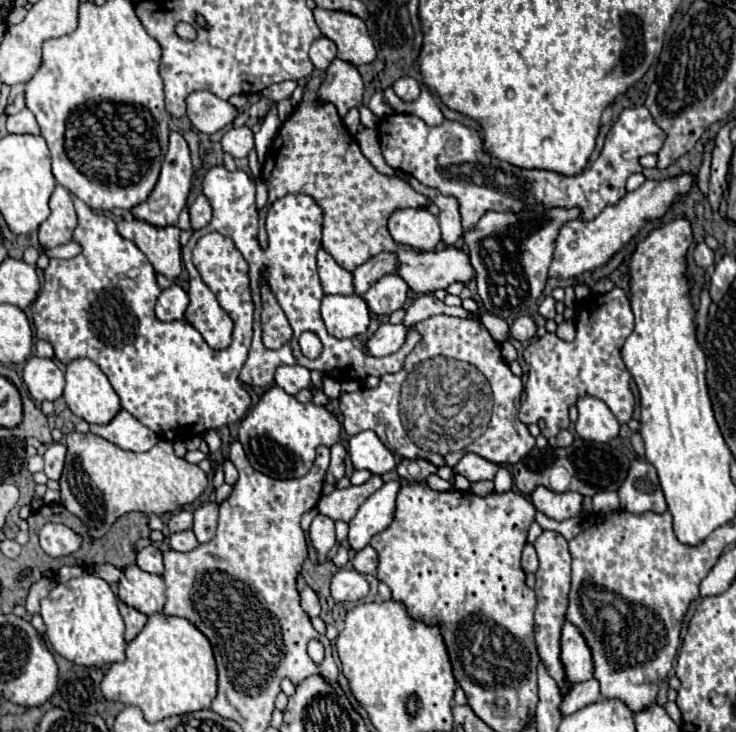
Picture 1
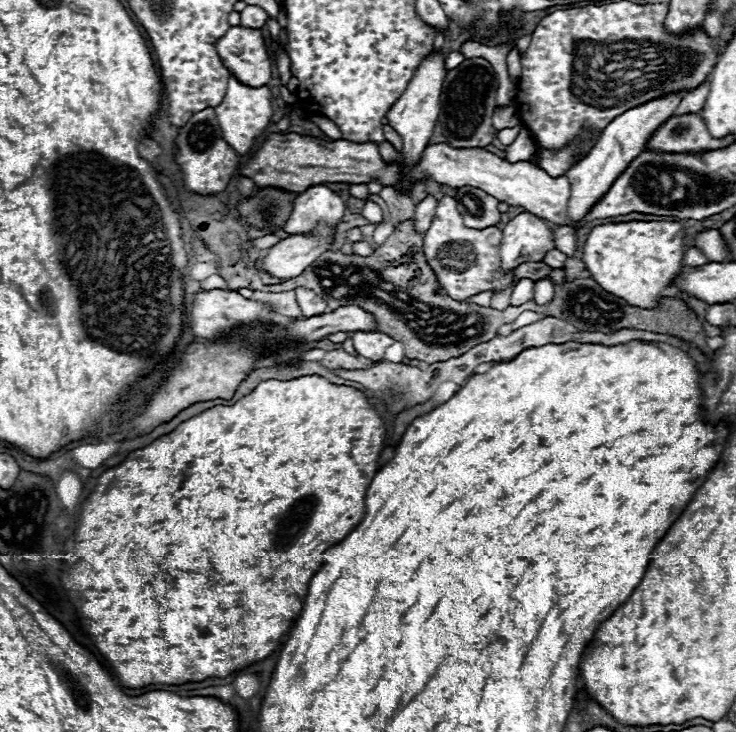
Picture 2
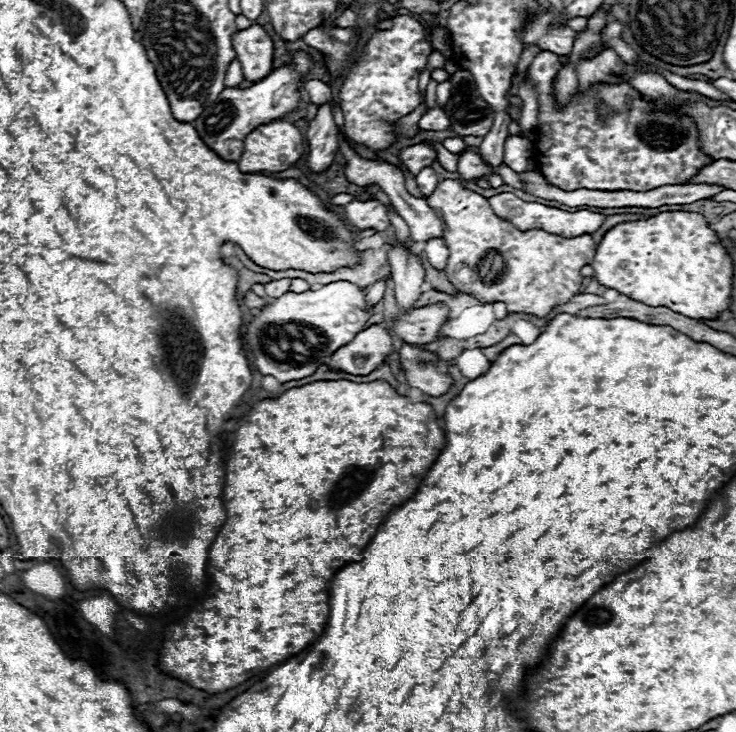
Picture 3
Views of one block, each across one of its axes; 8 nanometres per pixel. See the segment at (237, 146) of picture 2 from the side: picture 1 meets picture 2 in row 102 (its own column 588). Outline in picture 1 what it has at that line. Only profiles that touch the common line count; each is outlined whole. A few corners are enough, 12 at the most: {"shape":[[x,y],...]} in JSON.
{"shape":[[690,174],[646,180],[596,218],[566,222],[550,278],[606,264],[664,216]]}

